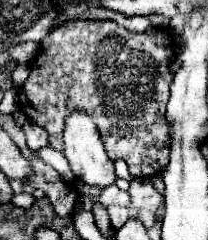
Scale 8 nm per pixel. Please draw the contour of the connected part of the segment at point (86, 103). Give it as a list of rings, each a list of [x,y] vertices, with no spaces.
[[[74,20],[74,22],[66,22],[66,26],[54,28],[42,40],[40,56],[30,64],[30,76],[28,76],[28,80],[24,82],[24,86],[22,86],[20,94],[18,94],[20,106],[22,106],[22,110],[24,110],[26,116],[30,116],[38,126],[46,128],[46,132],[50,134],[50,146],[54,150],[60,150],[60,152],[62,152],[62,130],[64,130],[64,118],[66,118],[66,114],[70,110],[80,110],[80,108],[86,110],[94,118],[94,122],[96,122],[96,126],[98,126],[98,130],[102,134],[102,140],[104,140],[106,150],[108,150],[108,158],[110,160],[118,160],[118,158],[126,160],[126,164],[130,168],[130,174],[134,178],[150,178],[150,176],[160,174],[166,168],[168,152],[170,152],[170,130],[168,130],[168,122],[166,122],[166,104],[168,104],[168,98],[170,98],[170,84],[172,84],[172,78],[174,78],[174,72],[170,70],[170,64],[172,64],[174,56],[176,56],[174,54],[174,42],[172,42],[172,36],[170,36],[170,32],[166,28],[152,26],[152,28],[148,28],[148,30],[144,30],[144,32],[138,34],[138,32],[130,32],[130,30],[122,28],[122,26],[118,26],[112,20]]]

